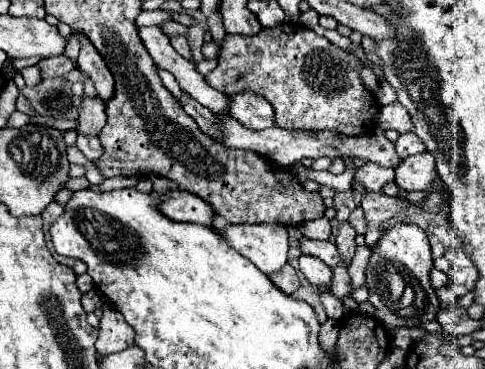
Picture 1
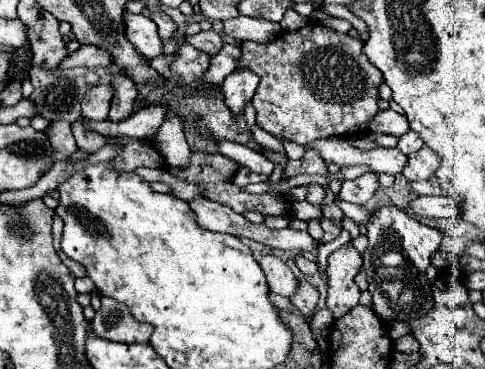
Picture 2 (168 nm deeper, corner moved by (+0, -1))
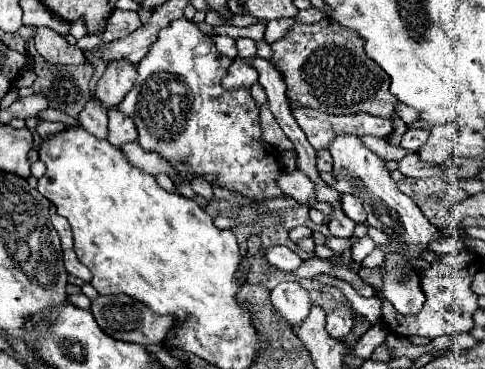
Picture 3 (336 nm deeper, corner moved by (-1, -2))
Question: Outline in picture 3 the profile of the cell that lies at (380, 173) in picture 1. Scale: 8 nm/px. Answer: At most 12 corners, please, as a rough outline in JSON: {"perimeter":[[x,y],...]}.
{"perimeter":[[342,194],[342,210],[356,224],[366,220],[358,196]]}

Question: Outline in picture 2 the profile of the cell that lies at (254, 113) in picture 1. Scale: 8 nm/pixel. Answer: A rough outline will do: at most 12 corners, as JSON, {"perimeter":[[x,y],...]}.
{"perimeter":[[239,69],[225,77],[221,91],[233,115],[253,99],[259,79]]}

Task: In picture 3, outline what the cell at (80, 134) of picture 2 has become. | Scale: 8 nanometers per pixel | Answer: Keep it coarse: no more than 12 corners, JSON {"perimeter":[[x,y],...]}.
{"perimeter":[[94,98],[78,114],[78,126],[106,140],[108,116]]}

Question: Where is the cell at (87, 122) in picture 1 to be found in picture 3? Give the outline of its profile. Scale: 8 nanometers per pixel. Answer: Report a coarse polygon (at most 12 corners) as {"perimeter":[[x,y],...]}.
{"perimeter":[[110,62],[94,98],[114,108],[130,92],[136,66]]}

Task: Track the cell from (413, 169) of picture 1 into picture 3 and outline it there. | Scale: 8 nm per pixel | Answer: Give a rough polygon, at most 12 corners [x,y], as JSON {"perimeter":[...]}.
{"perimeter":[[454,124],[434,128],[418,150],[420,160],[442,166],[452,154]]}

